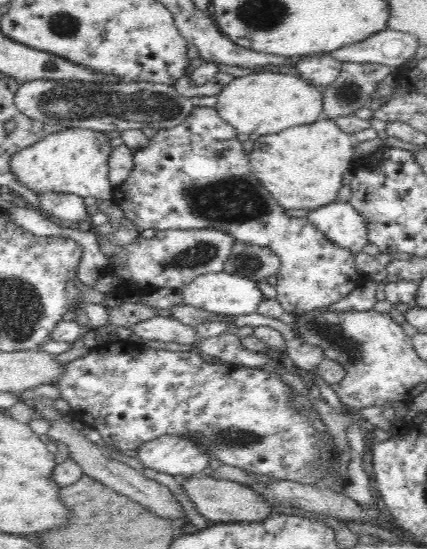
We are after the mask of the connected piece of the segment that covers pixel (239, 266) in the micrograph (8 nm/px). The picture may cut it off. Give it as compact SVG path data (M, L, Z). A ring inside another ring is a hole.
M235 241L223 263L223 271L228 274L260 281L276 276L281 267L281 258L268 247Z

